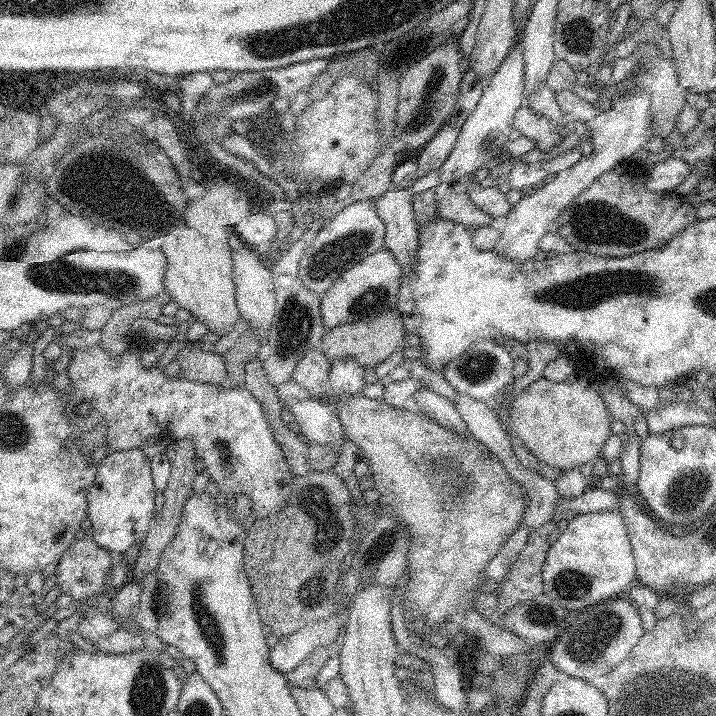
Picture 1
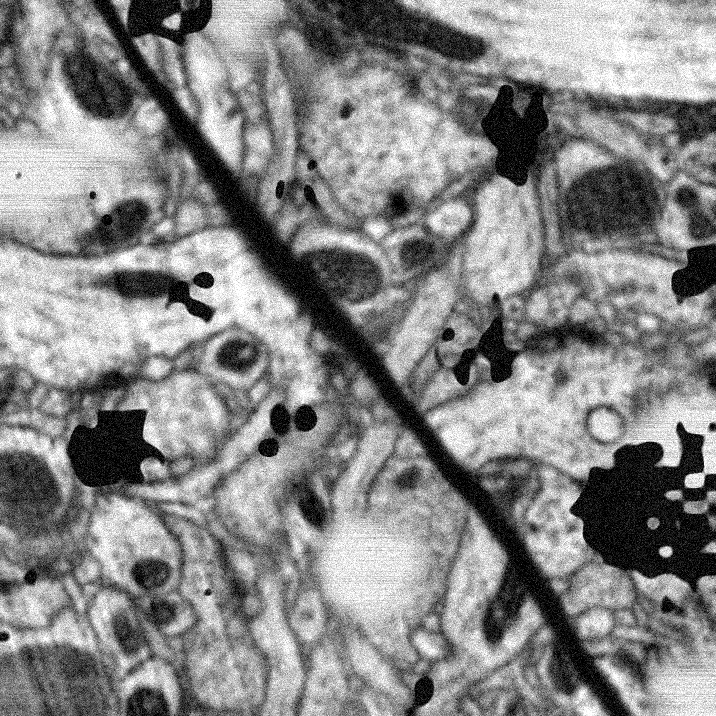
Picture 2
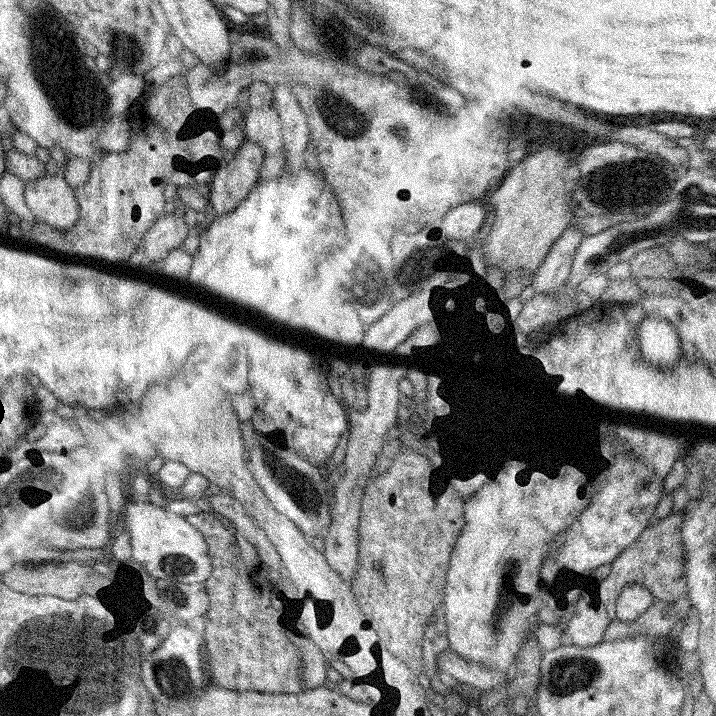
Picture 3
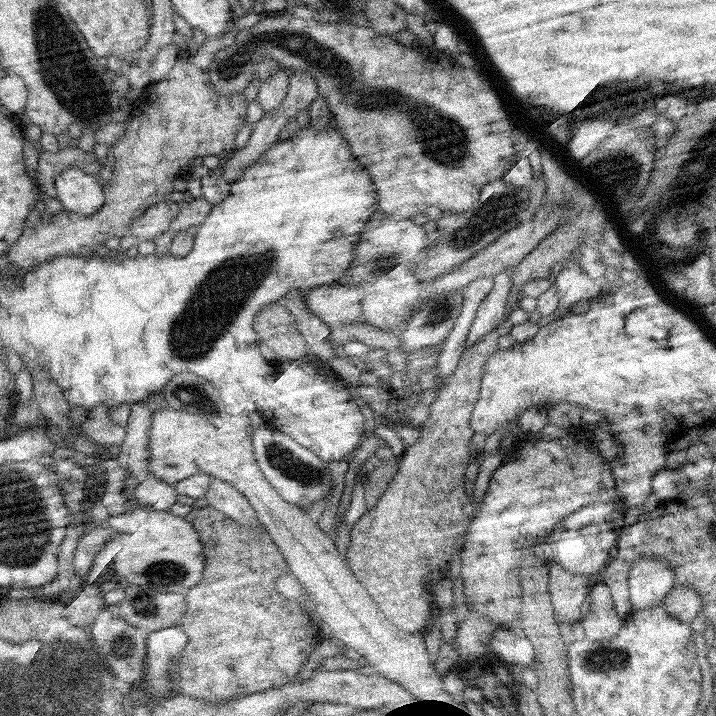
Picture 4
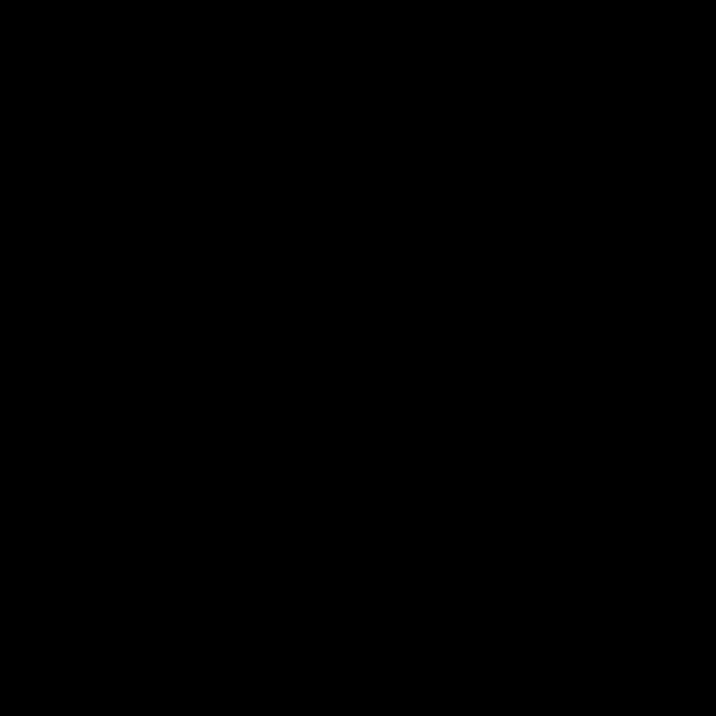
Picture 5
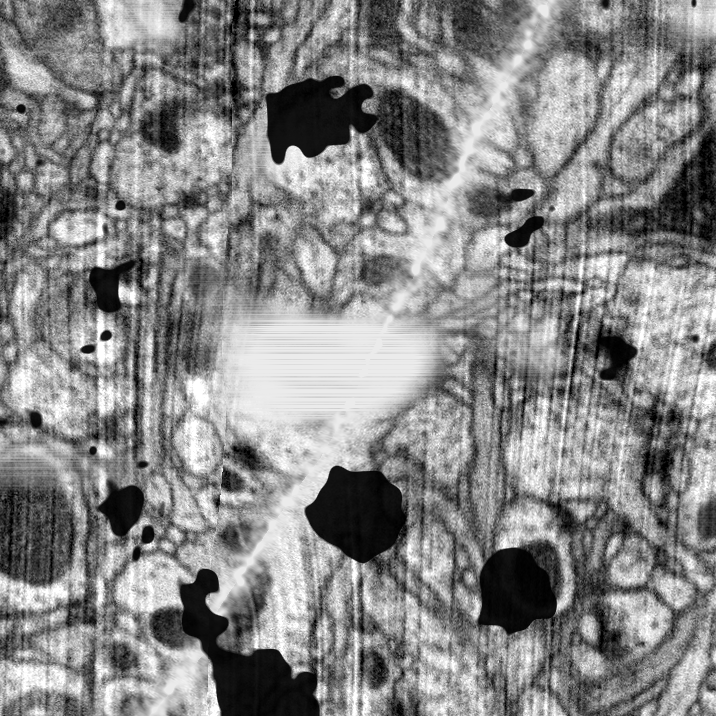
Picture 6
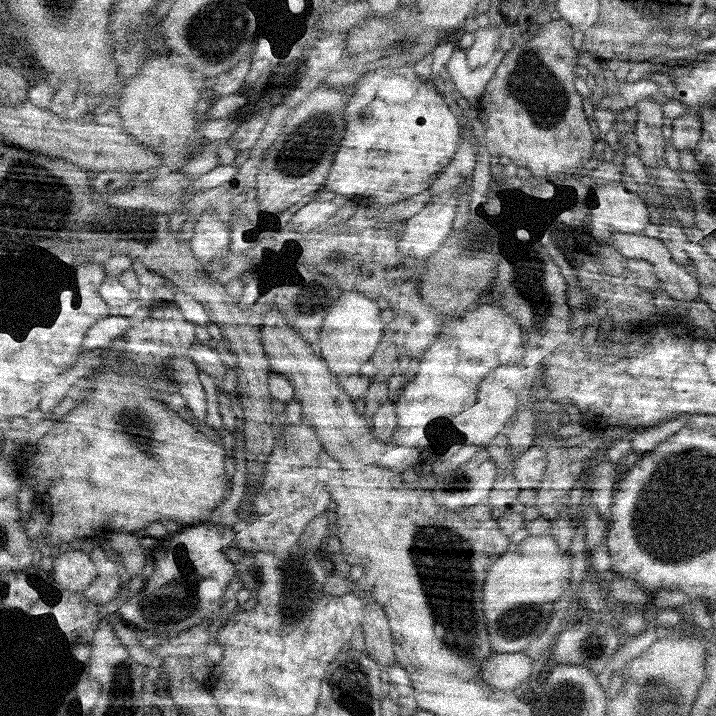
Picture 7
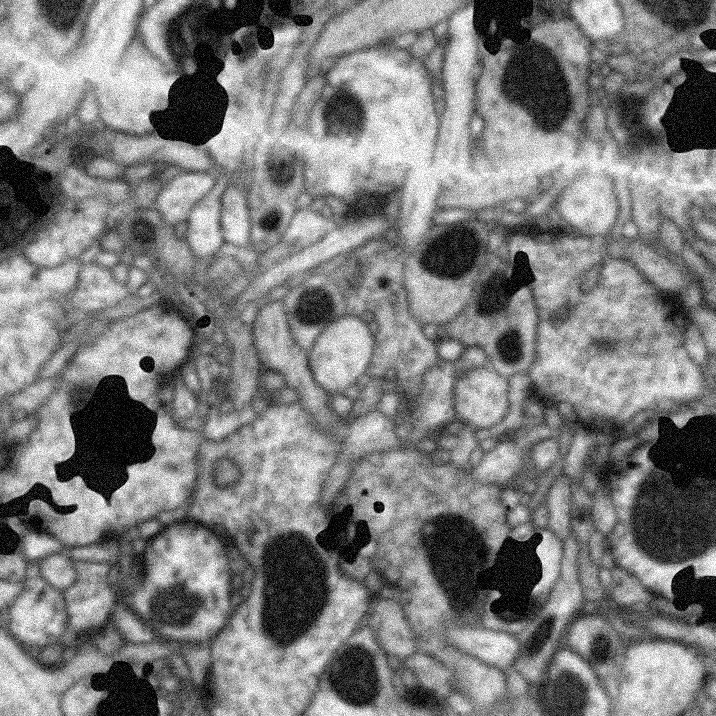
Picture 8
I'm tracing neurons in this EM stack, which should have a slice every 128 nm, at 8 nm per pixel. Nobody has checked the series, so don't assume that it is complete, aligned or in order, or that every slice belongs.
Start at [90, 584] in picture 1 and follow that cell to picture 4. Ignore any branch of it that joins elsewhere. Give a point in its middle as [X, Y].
[674, 532]

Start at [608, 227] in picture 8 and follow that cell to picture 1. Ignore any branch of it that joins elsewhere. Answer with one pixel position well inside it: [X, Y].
[665, 176]

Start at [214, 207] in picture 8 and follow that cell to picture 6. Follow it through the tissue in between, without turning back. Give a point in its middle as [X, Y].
[499, 240]

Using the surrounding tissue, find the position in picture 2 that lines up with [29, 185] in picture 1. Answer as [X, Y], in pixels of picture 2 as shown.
[690, 204]

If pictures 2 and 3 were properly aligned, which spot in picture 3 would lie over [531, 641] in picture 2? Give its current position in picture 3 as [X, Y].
[521, 661]

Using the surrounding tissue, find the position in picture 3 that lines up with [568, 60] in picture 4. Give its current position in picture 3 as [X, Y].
[596, 63]

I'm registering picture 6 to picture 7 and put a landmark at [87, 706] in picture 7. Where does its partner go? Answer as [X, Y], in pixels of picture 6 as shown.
[600, 689]

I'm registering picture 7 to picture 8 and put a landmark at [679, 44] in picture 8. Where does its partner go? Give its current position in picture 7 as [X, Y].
[654, 40]

